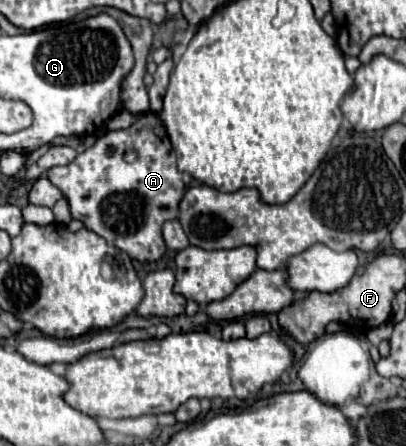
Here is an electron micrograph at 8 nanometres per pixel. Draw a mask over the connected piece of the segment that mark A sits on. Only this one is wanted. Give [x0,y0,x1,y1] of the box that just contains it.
[46,111,186,261]

